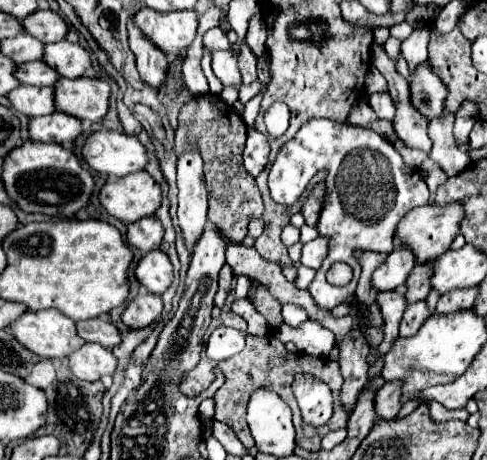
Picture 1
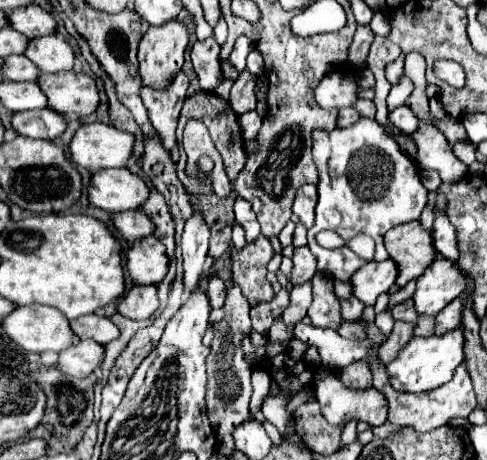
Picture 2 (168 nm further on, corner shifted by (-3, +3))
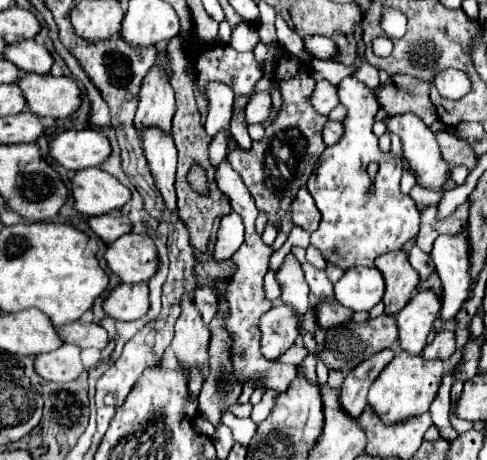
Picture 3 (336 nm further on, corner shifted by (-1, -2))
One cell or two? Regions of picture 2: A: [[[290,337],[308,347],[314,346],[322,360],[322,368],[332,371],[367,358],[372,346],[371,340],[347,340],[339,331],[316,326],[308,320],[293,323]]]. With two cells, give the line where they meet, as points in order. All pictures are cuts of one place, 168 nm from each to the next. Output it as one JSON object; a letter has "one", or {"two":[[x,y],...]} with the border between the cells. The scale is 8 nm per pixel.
{"A":"one"}

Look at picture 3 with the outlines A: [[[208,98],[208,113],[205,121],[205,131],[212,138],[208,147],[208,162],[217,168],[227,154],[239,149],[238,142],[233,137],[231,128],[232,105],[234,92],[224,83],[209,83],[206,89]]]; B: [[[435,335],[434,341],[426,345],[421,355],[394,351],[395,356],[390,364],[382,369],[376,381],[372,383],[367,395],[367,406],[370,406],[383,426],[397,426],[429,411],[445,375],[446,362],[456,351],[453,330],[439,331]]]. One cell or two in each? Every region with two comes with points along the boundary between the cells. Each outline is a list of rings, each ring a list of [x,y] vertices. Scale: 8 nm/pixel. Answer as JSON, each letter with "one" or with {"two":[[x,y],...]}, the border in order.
{"A":{"two":[[212,139],[221,131],[226,135],[226,154]]},"B":{"two":[[421,355],[427,361],[438,359],[445,363]]}}

